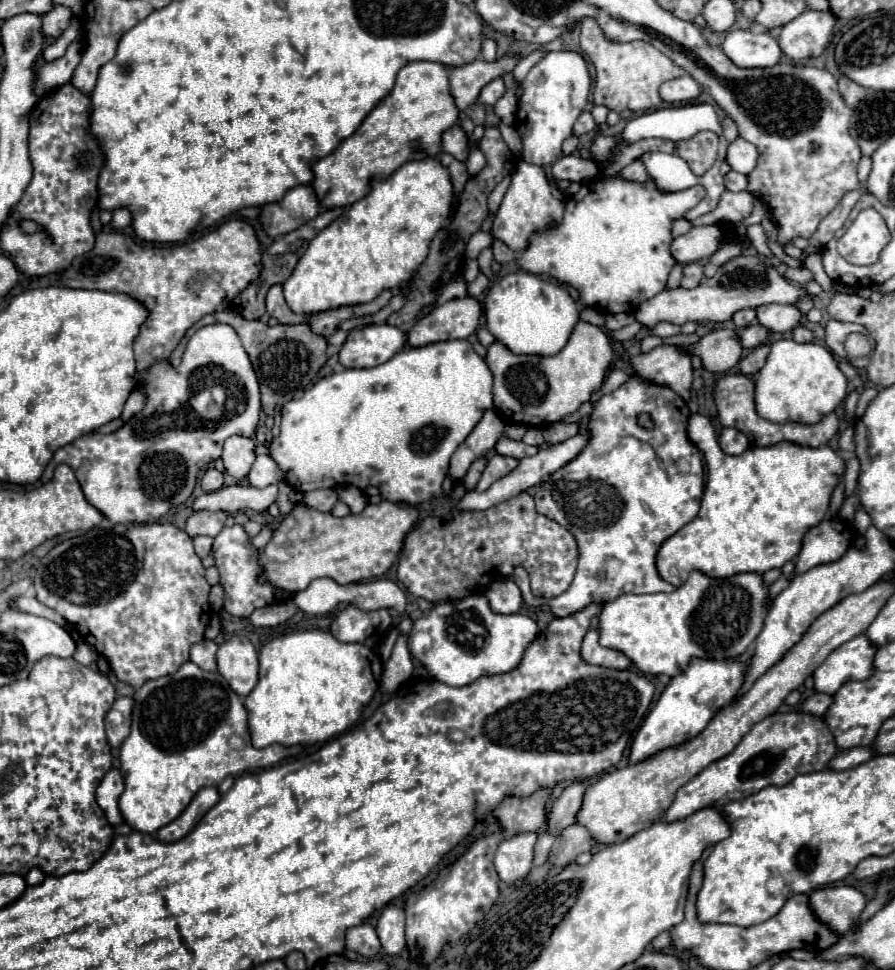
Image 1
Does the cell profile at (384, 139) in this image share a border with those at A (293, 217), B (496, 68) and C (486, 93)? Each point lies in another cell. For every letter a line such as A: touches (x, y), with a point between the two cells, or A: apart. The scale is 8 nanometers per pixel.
A: touches (315, 195)
B: touches (449, 92)
C: apart

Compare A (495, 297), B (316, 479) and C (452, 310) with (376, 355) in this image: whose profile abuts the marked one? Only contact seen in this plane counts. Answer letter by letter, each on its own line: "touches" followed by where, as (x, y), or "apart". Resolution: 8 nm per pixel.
A: apart
B: touches (377, 364)
C: touches (406, 338)

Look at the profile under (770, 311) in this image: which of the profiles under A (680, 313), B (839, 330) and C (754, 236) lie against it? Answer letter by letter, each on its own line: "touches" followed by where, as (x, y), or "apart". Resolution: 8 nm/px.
A: touches (774, 303)
B: apart
C: apart

